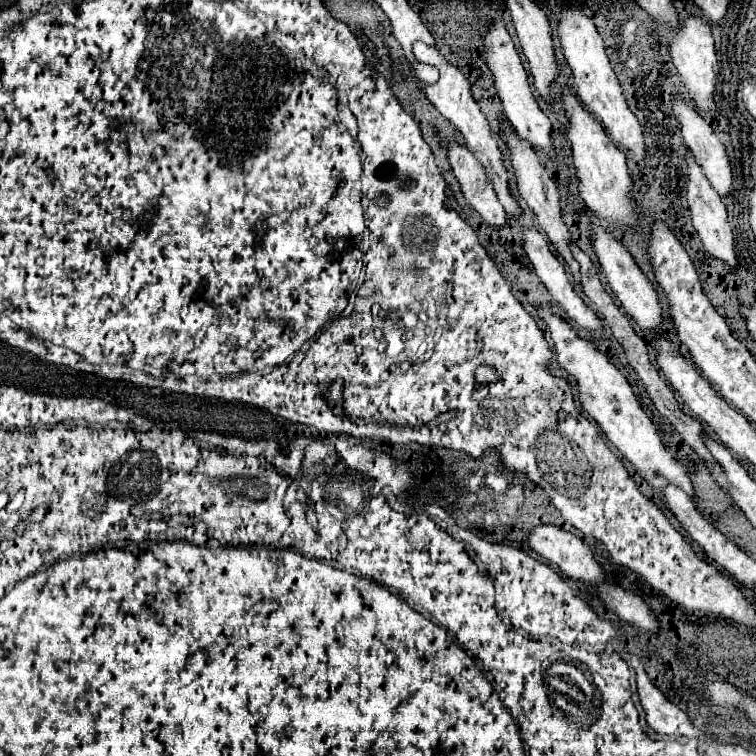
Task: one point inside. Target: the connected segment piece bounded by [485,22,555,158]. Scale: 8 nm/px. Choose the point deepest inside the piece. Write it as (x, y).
(511, 81)

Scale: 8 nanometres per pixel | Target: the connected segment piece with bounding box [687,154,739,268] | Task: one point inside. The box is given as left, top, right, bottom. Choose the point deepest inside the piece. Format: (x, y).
(709, 214)

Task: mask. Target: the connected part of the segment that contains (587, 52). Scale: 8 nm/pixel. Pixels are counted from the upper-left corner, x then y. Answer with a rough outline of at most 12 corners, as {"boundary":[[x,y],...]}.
{"boundary":[[559,22],[581,102],[617,146],[647,166],[645,132],[629,110],[595,24]]}

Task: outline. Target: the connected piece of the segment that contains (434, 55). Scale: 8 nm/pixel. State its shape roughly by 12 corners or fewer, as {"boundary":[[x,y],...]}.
{"boundary":[[423,42],[417,62],[439,70],[427,98],[461,130],[485,166],[509,220],[523,208],[509,190],[503,150],[467,78]]}

